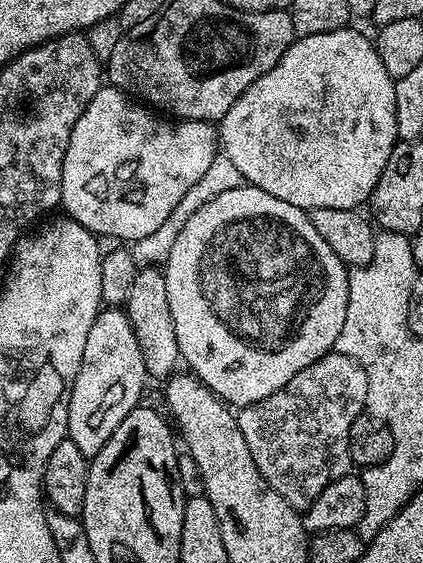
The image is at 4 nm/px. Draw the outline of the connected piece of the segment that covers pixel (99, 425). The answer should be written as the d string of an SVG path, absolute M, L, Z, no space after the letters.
M105 307L97 314L94 326L90 326L86 350L82 350L82 362L78 366L78 378L74 378L74 386L70 390L67 439L72 440L84 456L96 456L98 450L102 450L102 446L110 442L110 434L118 430L122 418L126 418L126 414L130 414L130 410L141 403L144 383L149 383L149 380L146 362L142 362L142 350L138 350L138 338L134 338L134 326L130 326L127 311L119 307Z

